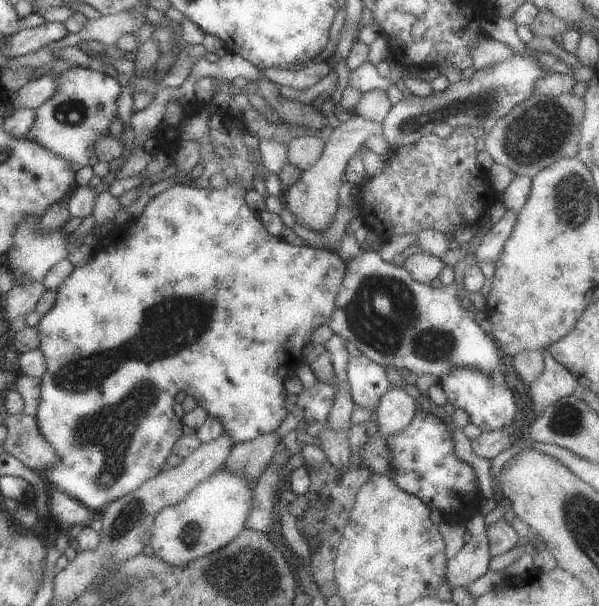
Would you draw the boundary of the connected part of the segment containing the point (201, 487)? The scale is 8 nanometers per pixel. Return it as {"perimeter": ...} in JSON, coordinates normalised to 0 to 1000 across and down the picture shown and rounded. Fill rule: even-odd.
{"perimeter":[[[372,769],[341,789],[302,828],[270,838],[254,865],[252,904],[259,917],[289,936],[379,901],[407,871],[419,833],[422,800]]]}

